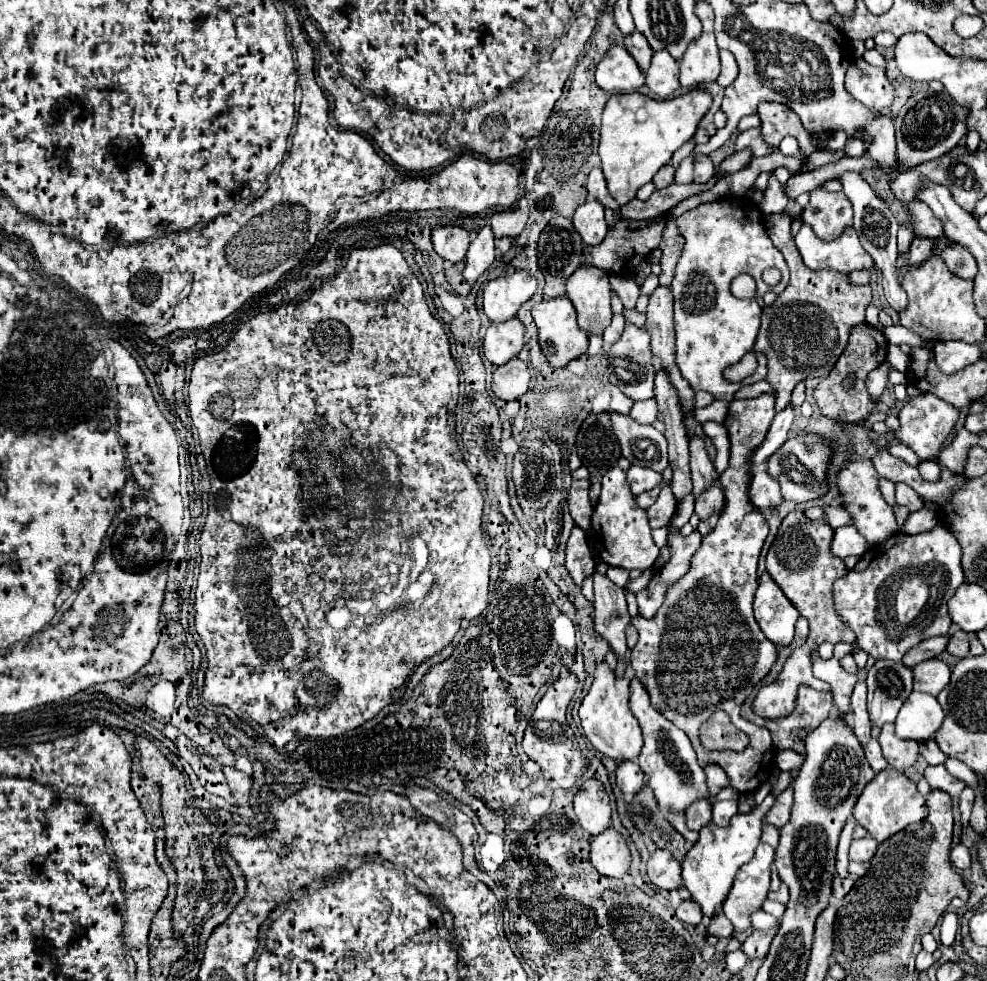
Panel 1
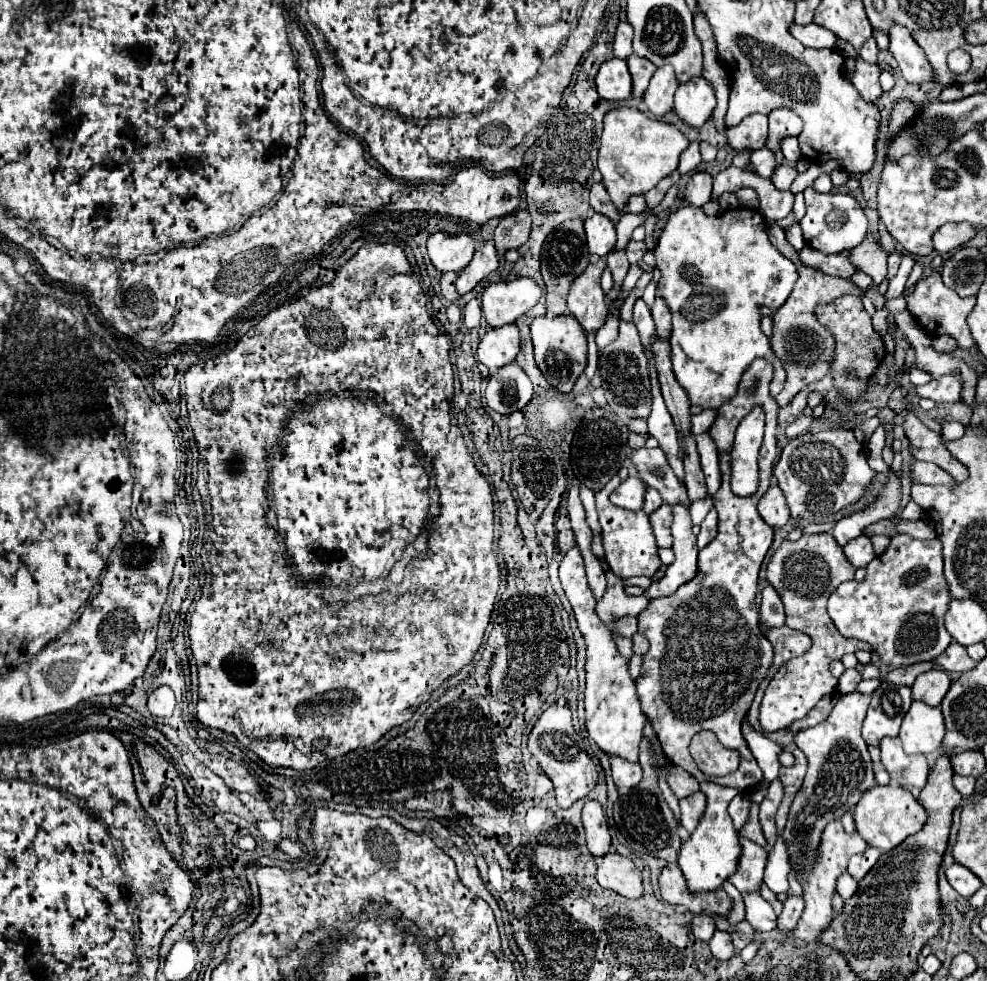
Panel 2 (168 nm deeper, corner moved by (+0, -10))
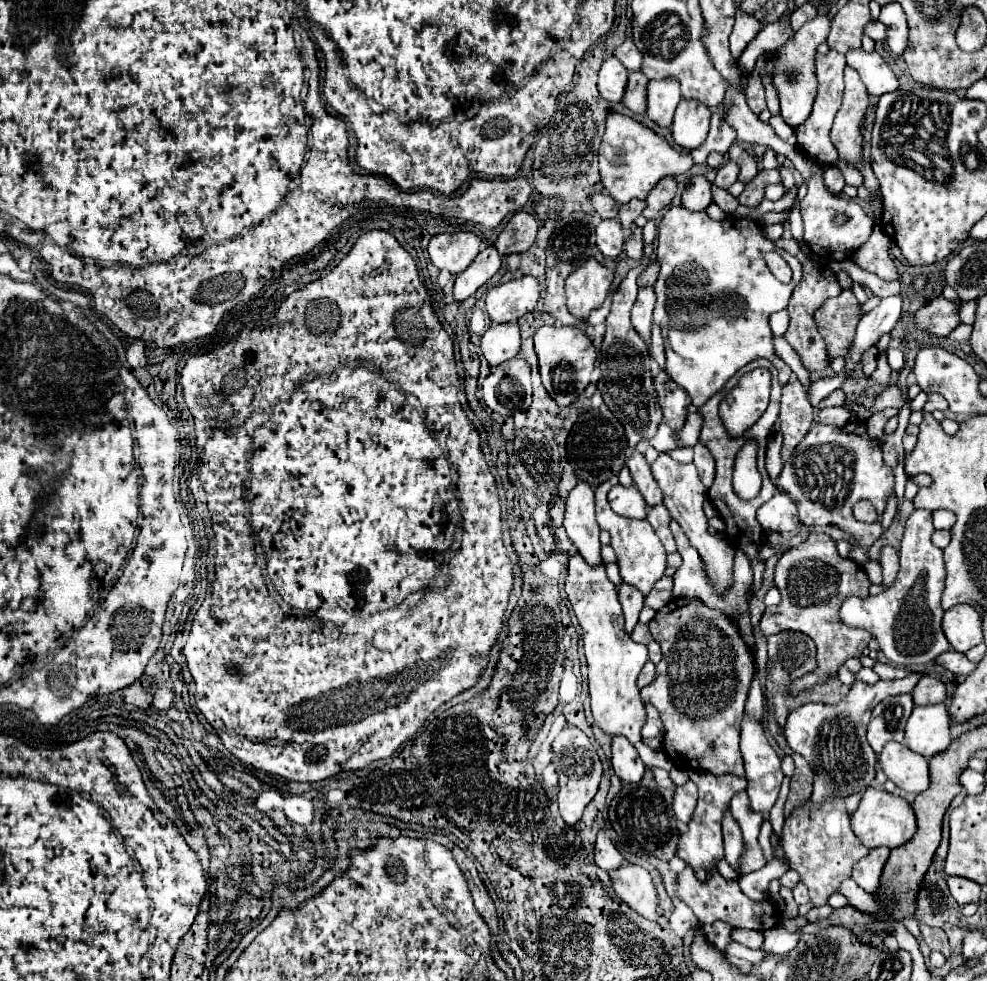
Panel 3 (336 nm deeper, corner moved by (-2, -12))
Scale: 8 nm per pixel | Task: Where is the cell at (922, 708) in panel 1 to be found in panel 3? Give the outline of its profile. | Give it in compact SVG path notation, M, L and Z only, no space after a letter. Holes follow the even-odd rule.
M945 705L915 707L905 727L905 745L917 755L933 757L945 751L949 743L949 715Z

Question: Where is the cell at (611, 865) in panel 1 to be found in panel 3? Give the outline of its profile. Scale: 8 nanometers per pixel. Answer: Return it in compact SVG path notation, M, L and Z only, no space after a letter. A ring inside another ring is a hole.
M625 863L623 869L611 873L615 893L639 915L647 917L649 921L657 921L659 917L659 899L651 875L647 869L639 865Z

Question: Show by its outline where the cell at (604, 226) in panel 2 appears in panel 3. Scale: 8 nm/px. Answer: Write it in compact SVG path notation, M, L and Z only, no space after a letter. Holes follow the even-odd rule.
M605 219L597 225L597 247L605 257L619 257L619 253L623 251L623 243L625 235L617 219Z

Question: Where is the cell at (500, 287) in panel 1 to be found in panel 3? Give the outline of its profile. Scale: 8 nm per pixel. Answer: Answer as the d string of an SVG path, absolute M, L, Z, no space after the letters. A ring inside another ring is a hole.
M525 275L521 279L513 279L509 283L493 287L487 293L487 313L493 323L515 323L519 317L531 313L535 309L537 301L539 301L539 283L535 281L535 277Z

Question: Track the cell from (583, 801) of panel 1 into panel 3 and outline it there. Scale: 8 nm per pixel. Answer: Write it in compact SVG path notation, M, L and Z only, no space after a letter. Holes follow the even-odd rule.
M599 831L597 843L595 843L595 863L603 871L615 871L623 865L621 853L615 849L615 845L609 841L609 837L603 831Z

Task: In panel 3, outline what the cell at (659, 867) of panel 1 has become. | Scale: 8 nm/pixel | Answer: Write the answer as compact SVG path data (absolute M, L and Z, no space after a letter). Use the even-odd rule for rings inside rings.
M685 869L679 877L677 877L677 895L681 901L687 903L687 907L693 909L693 913L697 915L699 923L703 925L711 925L715 921L725 921L731 927L743 927L743 929L755 929L755 931L767 931L771 927L777 927L781 921L781 909L771 901L771 899L763 899L763 901L753 901L749 899L737 881L729 881L725 879L717 869L711 869L707 873L705 881L699 881L693 869Z

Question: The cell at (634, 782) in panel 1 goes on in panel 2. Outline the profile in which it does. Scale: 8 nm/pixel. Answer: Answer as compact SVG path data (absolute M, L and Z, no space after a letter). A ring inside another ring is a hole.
M611 757L611 771L613 771L613 781L617 789L633 789L641 781L641 765L639 763L629 763L625 759Z

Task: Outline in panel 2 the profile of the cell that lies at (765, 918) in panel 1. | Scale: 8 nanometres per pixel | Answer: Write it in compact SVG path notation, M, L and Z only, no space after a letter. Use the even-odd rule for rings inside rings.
M745 895L745 911L747 911L747 923L757 933L769 933L775 929L777 915L773 913L771 905L761 895Z

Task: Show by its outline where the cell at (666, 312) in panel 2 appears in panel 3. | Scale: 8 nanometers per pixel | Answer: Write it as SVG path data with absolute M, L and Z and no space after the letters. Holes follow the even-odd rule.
M653 325L653 335L651 335L651 355L653 359L663 367L665 365L665 343L661 337L661 329L657 325Z

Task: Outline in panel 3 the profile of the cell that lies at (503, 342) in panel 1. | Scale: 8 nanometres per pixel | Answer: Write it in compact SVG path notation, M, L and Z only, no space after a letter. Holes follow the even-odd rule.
M493 323L481 337L481 351L491 367L515 357L519 353L519 345L519 325L513 323Z

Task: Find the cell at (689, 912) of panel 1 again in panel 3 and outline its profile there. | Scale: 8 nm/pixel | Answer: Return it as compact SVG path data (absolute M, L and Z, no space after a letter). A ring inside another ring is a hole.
M717 921L715 925L709 927L709 941L711 941L717 949L725 951L727 945L731 943L731 931L733 931L731 925L723 925L721 921Z

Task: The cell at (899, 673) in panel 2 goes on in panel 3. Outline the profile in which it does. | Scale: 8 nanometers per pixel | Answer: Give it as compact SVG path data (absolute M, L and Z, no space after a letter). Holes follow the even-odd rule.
M915 673L905 679L877 681L873 685L861 679L855 679L855 683L851 685L851 691L847 693L847 697L843 697L843 701L835 705L807 703L789 713L787 725L785 725L785 737L789 747L795 753L803 755L815 771L813 795L811 795L815 803L823 803L833 797L847 797L857 791L861 793L871 785L875 777L875 753L871 751L865 737L871 711L879 701L883 701L883 697L911 693L919 677L921 673Z

